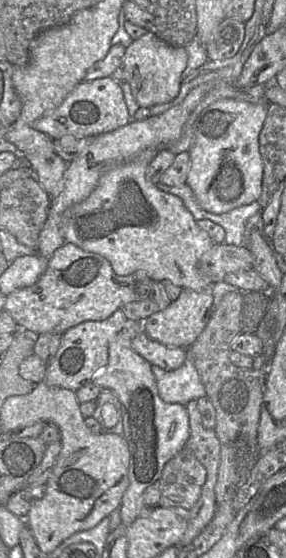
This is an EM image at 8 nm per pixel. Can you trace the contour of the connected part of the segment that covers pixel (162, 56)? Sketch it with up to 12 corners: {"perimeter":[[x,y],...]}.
{"perimeter":[[151,31],[126,48],[123,68],[141,107],[172,101],[184,47]]}

